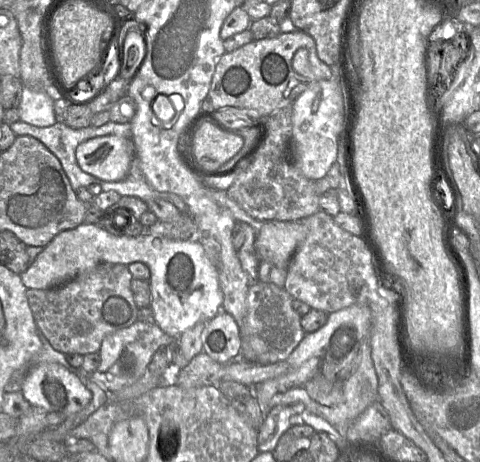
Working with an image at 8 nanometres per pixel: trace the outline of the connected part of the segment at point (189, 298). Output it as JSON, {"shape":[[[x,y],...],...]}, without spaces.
{"shape":[[[81,224],[58,233],[39,253],[26,271],[20,274],[23,284],[30,289],[59,287],[101,263],[130,265],[142,262],[150,269],[151,305],[156,324],[168,335],[178,338],[184,331],[200,322],[208,322],[222,311],[223,293],[218,269],[207,256],[203,245],[196,240],[173,240],[145,232],[136,237],[114,235],[97,224]]]}

